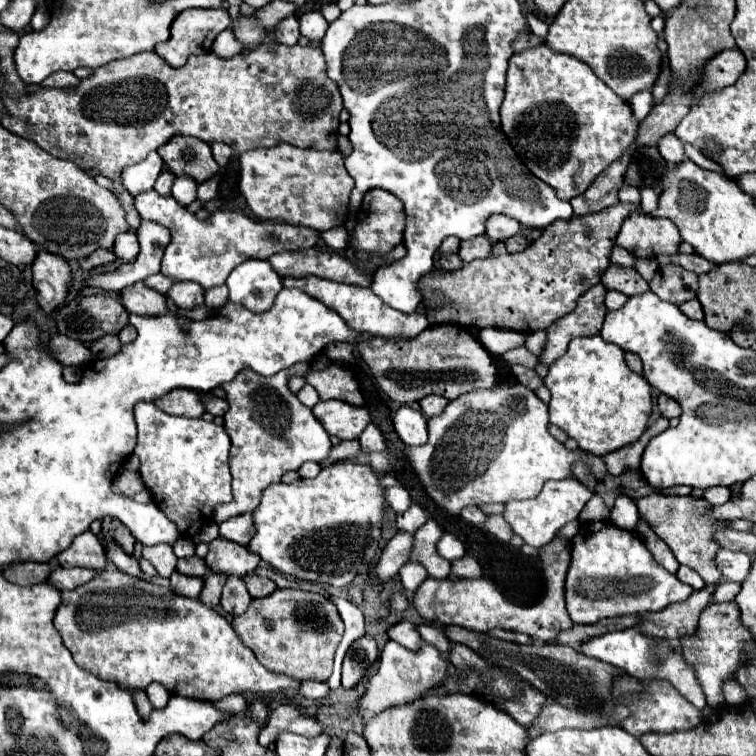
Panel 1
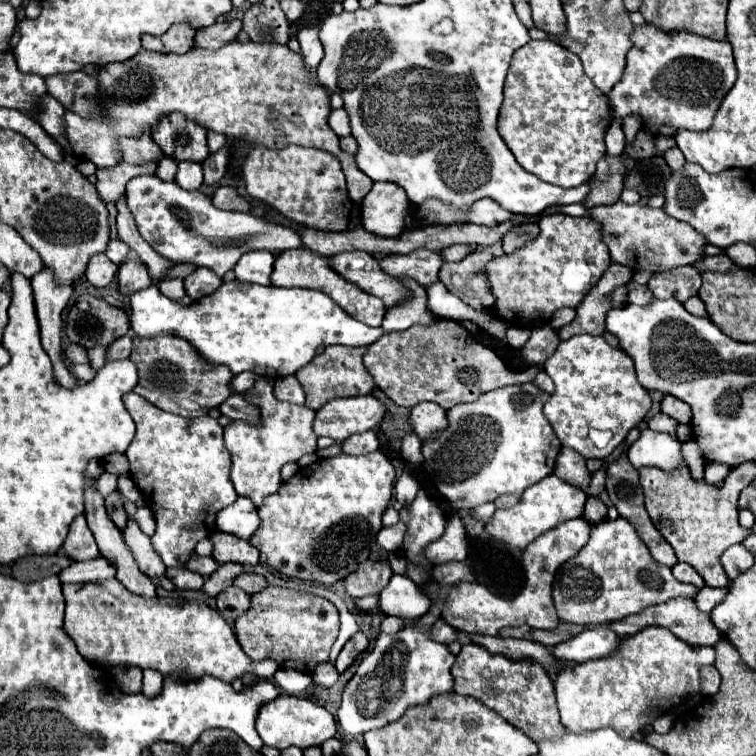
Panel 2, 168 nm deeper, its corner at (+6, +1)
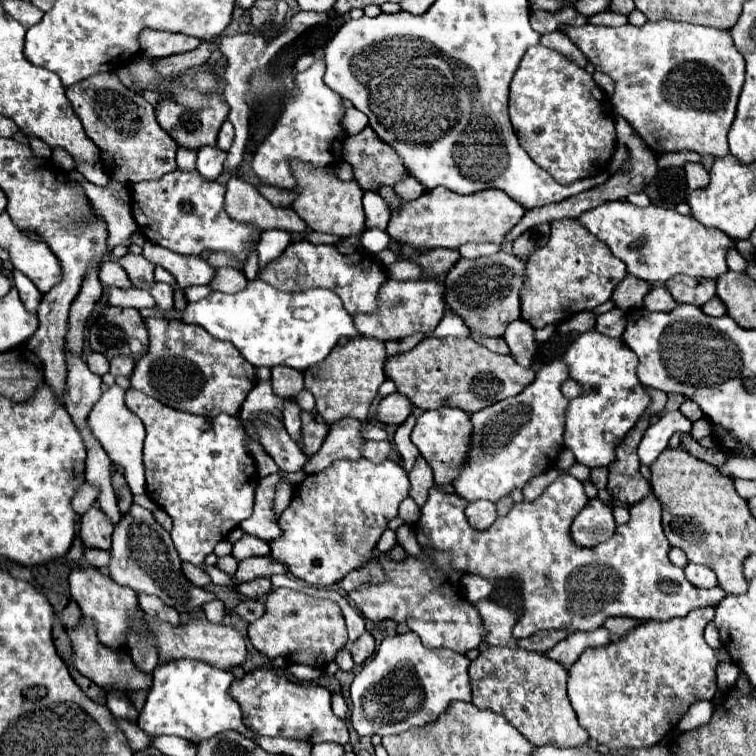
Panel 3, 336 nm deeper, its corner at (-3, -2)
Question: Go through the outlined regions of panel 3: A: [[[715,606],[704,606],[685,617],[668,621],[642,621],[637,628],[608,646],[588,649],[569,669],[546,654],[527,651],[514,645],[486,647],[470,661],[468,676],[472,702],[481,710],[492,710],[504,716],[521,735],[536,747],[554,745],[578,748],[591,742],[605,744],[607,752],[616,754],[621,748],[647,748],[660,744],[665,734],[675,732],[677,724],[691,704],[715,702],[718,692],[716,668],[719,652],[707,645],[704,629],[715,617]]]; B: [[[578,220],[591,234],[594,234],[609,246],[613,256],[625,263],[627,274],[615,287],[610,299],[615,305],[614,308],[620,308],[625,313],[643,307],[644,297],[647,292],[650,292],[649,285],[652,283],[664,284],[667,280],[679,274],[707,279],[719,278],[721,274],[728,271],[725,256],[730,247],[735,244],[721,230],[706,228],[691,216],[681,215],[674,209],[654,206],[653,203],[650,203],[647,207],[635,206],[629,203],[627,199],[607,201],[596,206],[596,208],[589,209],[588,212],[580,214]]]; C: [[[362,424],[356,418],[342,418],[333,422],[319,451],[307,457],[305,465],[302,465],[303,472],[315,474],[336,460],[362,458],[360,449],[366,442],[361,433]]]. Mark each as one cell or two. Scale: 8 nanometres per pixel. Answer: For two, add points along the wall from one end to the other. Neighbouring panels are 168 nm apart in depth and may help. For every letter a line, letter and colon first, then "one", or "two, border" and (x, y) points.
A: two, border (568, 669), (565, 685), (566, 696), (576, 715), (576, 720), (591, 741)
B: two, border (627, 273), (639, 278), (650, 283)
C: one

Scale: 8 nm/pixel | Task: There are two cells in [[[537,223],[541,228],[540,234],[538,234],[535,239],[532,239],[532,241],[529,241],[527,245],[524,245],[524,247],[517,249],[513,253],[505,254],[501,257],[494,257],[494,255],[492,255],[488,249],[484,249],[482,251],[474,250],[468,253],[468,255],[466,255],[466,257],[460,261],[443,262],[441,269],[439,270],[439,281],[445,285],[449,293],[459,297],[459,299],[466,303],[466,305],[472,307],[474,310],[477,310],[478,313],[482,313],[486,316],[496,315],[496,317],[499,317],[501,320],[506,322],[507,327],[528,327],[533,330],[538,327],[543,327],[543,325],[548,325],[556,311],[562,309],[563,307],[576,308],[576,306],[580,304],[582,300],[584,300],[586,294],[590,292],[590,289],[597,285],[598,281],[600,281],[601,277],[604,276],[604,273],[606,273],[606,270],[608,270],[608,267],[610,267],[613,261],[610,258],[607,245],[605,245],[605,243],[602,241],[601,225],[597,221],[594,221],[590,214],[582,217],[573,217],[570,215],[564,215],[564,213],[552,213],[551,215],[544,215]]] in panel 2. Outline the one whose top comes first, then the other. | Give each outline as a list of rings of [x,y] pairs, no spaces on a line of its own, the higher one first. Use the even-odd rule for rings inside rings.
[[[552,213],[544,215],[537,223],[541,231],[535,239],[513,253],[494,257],[486,264],[485,273],[492,286],[493,297],[496,298],[494,315],[505,321],[507,327],[528,327],[533,330],[548,325],[554,313],[563,307],[576,308],[613,262],[607,245],[602,241],[601,225],[590,214],[573,217]]]
[[[488,249],[474,250],[457,262],[443,262],[439,281],[449,293],[486,316],[494,316],[496,298],[486,272],[486,264],[494,259]]]

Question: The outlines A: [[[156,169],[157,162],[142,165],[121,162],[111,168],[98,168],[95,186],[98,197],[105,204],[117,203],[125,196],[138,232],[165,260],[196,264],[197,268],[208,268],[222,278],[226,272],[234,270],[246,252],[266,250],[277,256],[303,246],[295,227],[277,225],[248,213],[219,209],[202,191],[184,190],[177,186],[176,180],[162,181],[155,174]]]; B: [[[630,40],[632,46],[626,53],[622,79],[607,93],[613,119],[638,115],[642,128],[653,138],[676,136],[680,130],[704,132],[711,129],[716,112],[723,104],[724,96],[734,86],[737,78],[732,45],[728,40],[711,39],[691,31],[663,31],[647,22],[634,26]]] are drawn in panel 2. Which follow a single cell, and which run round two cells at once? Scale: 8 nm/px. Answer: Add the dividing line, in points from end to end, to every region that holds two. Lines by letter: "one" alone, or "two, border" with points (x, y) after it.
A: two, border (154, 174), (147, 173), (134, 176), (124, 187), (125, 195)
B: one

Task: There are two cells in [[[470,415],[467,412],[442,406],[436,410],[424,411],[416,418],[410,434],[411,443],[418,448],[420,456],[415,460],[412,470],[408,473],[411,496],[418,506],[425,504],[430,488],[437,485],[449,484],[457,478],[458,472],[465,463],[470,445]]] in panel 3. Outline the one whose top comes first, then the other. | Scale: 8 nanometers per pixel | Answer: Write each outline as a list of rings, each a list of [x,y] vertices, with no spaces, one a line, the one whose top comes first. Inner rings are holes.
[[[442,406],[436,410],[424,411],[416,418],[410,434],[411,443],[415,444],[420,456],[423,456],[433,469],[435,485],[449,484],[457,478],[468,454],[470,431],[470,415],[457,408]]]
[[[423,456],[417,457],[412,470],[408,473],[410,489],[408,496],[411,496],[418,506],[425,504],[430,488],[435,486],[433,469],[429,466]]]

